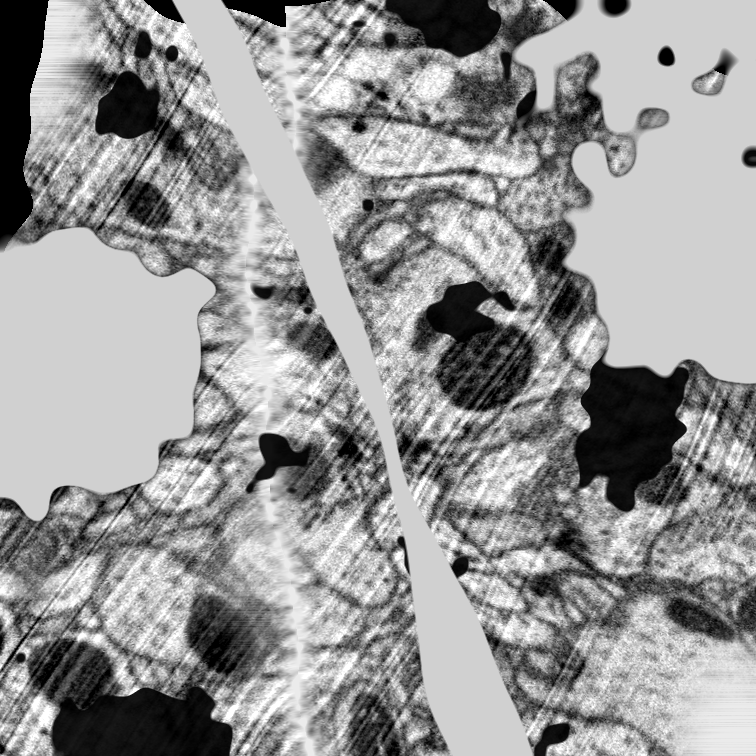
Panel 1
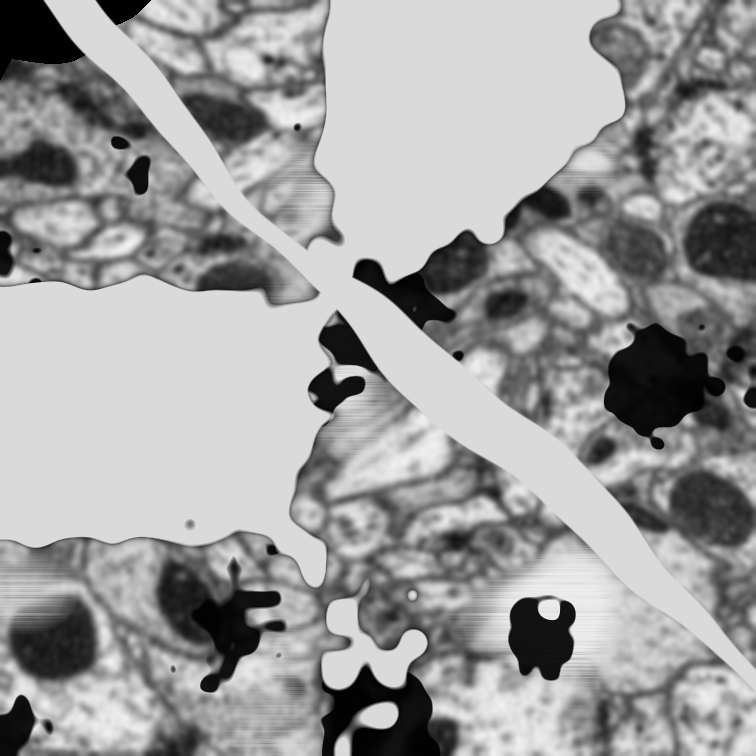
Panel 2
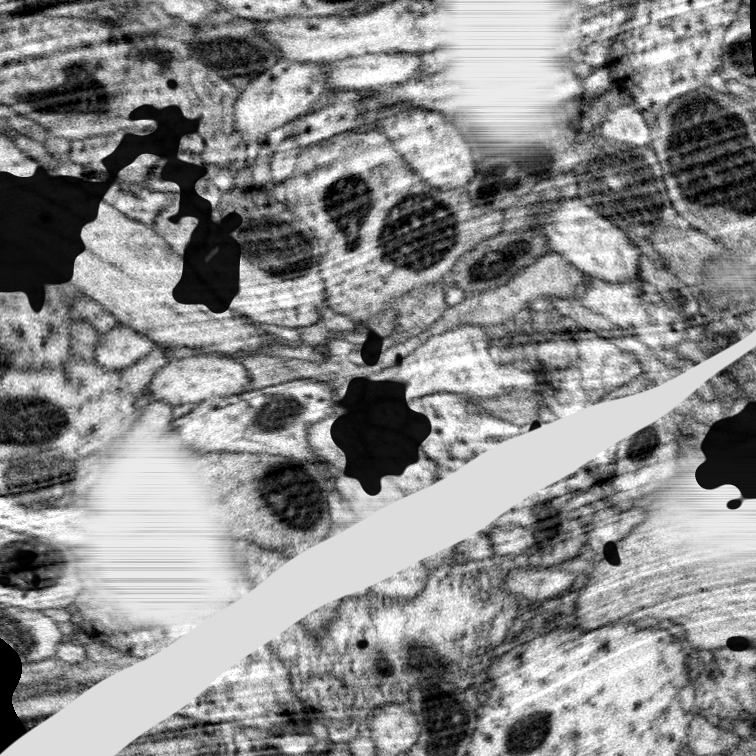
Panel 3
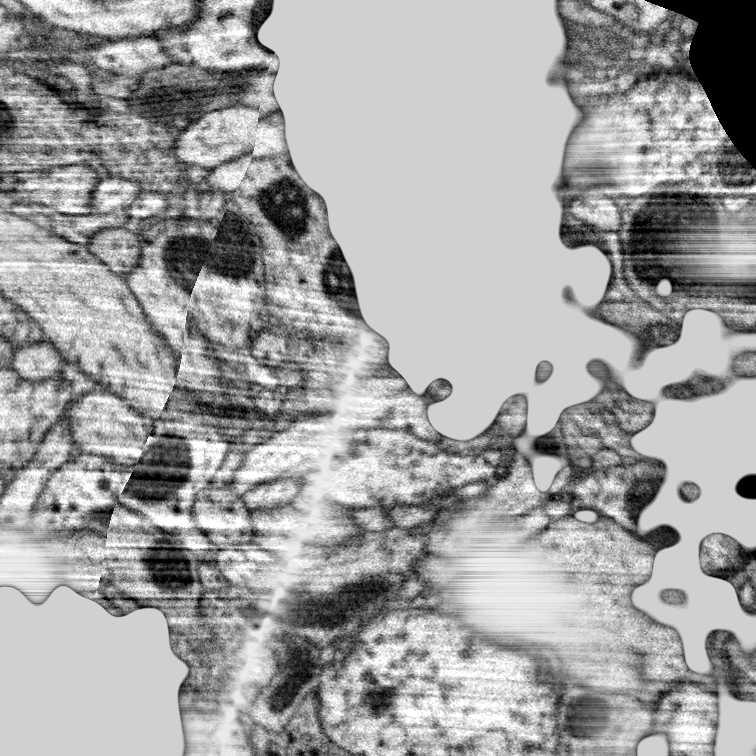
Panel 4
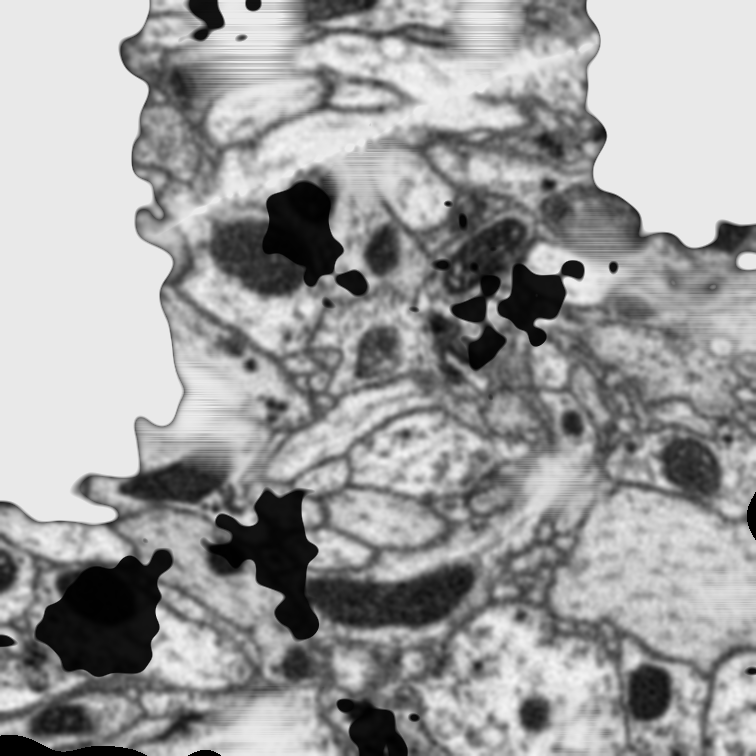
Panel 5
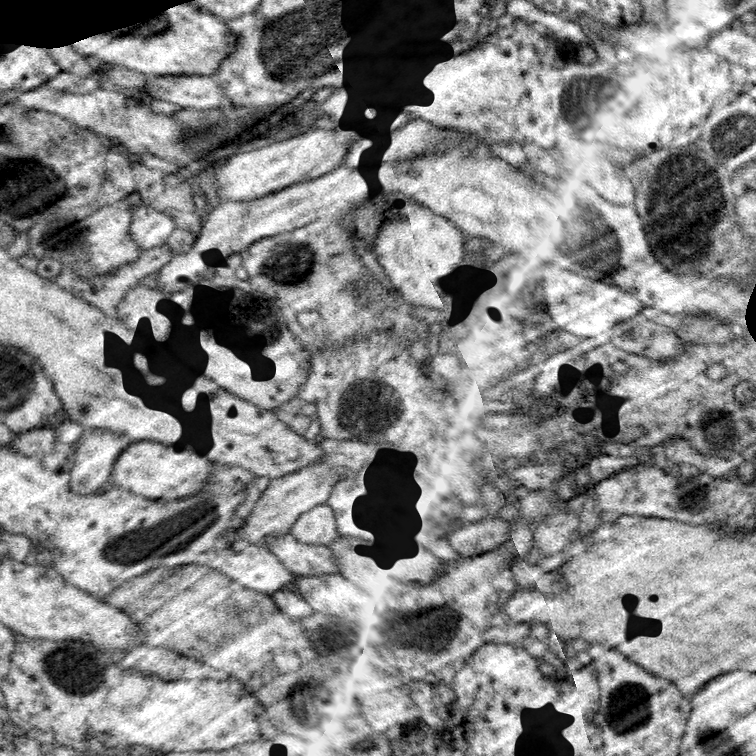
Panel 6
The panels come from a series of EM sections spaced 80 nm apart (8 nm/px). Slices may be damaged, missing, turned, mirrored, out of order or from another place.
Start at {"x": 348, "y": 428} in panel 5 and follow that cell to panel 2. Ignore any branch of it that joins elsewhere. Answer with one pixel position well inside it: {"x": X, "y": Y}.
{"x": 414, "y": 449}

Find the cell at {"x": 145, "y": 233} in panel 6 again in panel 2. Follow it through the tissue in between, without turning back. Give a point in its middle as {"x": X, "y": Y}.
{"x": 120, "y": 240}

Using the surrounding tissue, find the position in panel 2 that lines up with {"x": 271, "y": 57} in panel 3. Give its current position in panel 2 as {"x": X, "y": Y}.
{"x": 272, "y": 123}

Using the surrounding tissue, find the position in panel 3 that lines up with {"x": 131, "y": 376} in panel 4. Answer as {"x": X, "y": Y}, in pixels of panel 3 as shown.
{"x": 224, "y": 340}

